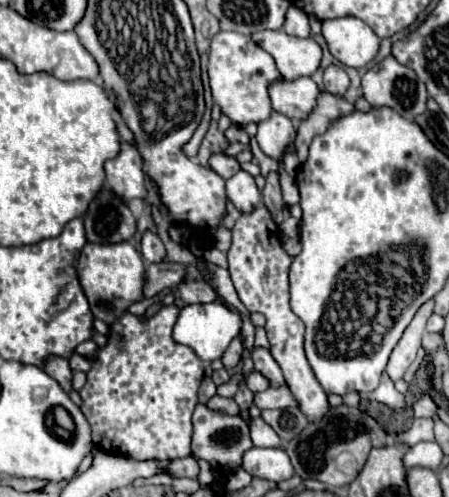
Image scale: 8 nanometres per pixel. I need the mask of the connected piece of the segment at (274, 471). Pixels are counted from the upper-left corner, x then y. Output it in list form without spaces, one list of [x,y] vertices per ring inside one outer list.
[[[253,447],[243,455],[243,469],[249,471],[253,477],[269,479],[269,481],[283,481],[293,475],[293,465],[289,455],[281,447]]]

